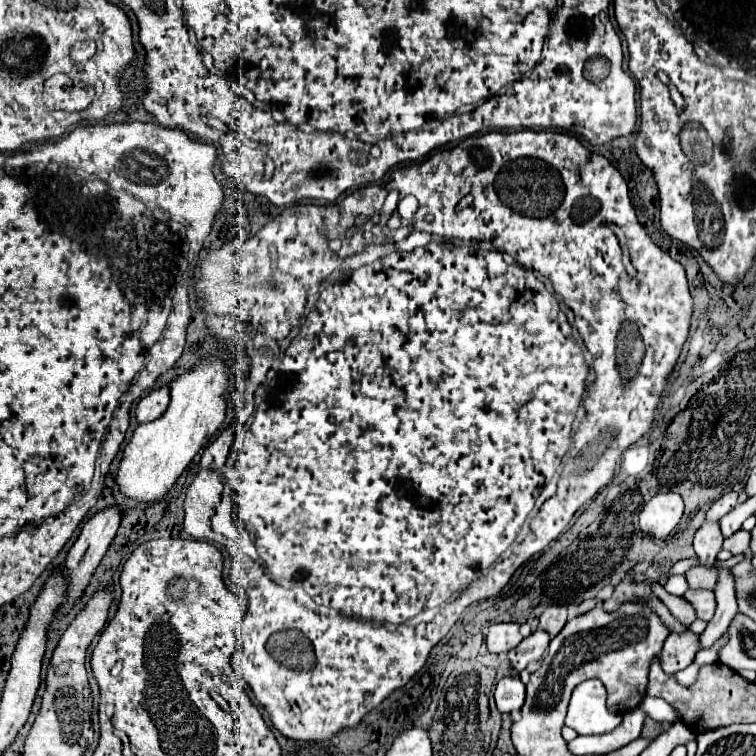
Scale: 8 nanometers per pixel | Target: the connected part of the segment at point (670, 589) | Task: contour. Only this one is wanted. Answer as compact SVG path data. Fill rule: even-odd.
M670 576L668 582L664 584L664 590L668 594L674 594L674 596L682 596L686 590L688 590L688 582L684 576Z

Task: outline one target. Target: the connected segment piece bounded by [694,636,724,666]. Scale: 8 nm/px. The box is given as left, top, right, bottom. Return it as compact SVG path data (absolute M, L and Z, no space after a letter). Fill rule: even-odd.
M724 636L710 648L710 650L702 650L702 652L698 652L698 656L694 658L694 660L698 660L700 662L700 666L704 666L704 664L712 664L712 662L718 662L718 646L722 644L722 640L724 640Z

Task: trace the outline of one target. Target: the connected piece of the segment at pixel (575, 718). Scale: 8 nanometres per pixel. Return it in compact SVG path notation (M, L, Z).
M584 680L574 688L568 706L566 726L574 728L578 734L604 734L604 732L612 732L618 724L620 724L620 716L610 714L606 708L606 688L600 680Z

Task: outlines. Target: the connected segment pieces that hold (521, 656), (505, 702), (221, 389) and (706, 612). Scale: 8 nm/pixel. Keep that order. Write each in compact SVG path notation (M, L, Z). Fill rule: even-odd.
M536 630L532 632L528 638L524 638L516 648L512 648L508 652L508 660L510 660L510 666L514 670L524 670L530 662L534 660L540 660L542 654L548 650L548 644L550 644L550 638L544 630Z
M506 676L496 684L494 698L496 698L496 708L504 714L510 714L512 710L520 710L524 704L526 696L526 686L520 682L518 676Z
M206 358L170 384L172 400L168 410L156 422L140 424L124 448L116 472L116 484L124 496L142 504L152 504L172 490L184 468L224 422L226 404L222 396L228 386L228 372L230 364L222 358Z
M688 590L682 598L694 606L698 618L702 618L706 622L712 618L712 614L716 610L716 600L714 600L712 590Z

